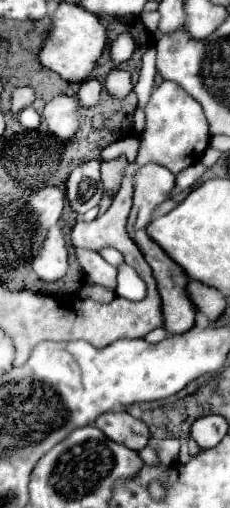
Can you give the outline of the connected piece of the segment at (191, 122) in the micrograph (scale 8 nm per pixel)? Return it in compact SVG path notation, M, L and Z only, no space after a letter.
M163 82L153 90L149 104L145 106L145 128L139 136L139 164L159 162L173 174L179 174L191 164L197 164L209 144L209 124L197 104L175 82Z

